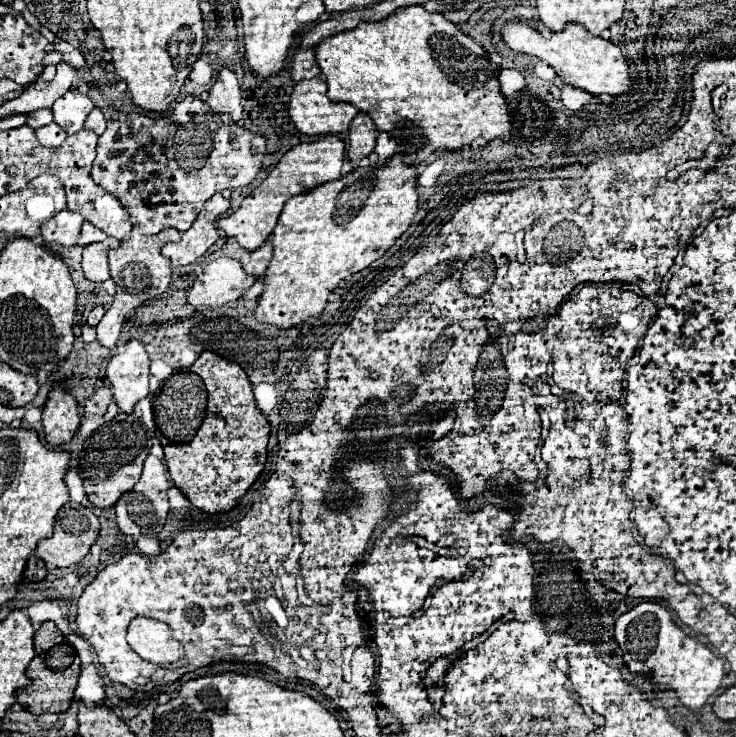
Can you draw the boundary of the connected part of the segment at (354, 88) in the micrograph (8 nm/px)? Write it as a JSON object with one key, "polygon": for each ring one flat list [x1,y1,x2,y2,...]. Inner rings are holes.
{"polygon":[[412,5,412,7,406,7,406,9,398,9,392,17,388,17,388,19,384,19,380,23,366,23,366,21,362,21,354,31,344,31,344,33,338,33,338,35,332,35,332,37,324,39,316,47,316,61,318,61,318,65,322,69,322,75,328,81,328,97,332,101,350,103,350,105,358,107,362,113,368,113,378,131,388,133,390,137,394,137,400,143,406,141,406,145,412,147,410,153,422,151,422,159,420,159,422,163,432,153,436,153,440,149,444,149,444,151,458,151,458,149,470,147,472,141,476,141,478,137,484,137,486,141,492,141,492,139,510,141,510,111,508,111,508,105,506,105,504,95,500,93,500,83,498,83,500,67,490,61,488,53,474,39,466,37,460,31,460,27,454,25,454,23,450,23,442,13,428,13,422,5]]}

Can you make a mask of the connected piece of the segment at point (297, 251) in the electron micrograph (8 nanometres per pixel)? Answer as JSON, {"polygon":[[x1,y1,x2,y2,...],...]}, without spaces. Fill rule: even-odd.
{"polygon":[[404,155,390,157,378,169,358,167,336,181,324,183,322,187,314,187,304,195,290,197,280,213,278,225,270,235,274,253,262,277,264,291,254,311,256,319,260,323,276,325,278,329,290,329,310,317,318,317,328,303,328,293,332,293,342,279,356,275,358,271,370,267,376,259,380,259,410,227,416,209,416,167,404,165]]}

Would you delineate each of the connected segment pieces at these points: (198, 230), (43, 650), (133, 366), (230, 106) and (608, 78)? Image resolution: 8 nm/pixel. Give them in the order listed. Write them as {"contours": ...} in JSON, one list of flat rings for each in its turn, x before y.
{"contours":[[[200,215,194,221,194,225,186,233,182,233,182,239,178,243,166,243,162,247,162,255,168,257,174,267,190,265,196,259,200,259,216,241,218,241,216,223]],[[52,621,42,623,42,627,36,631,34,649,36,657,28,667,28,677,32,679,32,685,28,689,18,691,18,703,32,715,62,713,70,707,74,699,76,681,80,675,80,659,76,655,76,649,68,643,68,639,60,633,60,629]],[[136,339,122,345,108,363,106,379,114,389,114,401,122,413,132,413,134,405,148,395,148,367,148,353]],[[222,69,208,93,208,105,214,113,228,113,232,123,242,119,242,95,236,75,230,69]],[[510,21,502,29,502,39,508,43,510,49,546,61,550,67,554,67,554,71,562,77,566,85,588,91,592,95,602,95,602,93,614,95,616,93,618,97,618,95,626,95,634,85,634,79,630,75,630,69,628,69,628,63,622,51,612,41,594,37,582,25,570,23,566,25,562,33,552,33,552,37,546,39,540,31,532,29,528,23]]]}

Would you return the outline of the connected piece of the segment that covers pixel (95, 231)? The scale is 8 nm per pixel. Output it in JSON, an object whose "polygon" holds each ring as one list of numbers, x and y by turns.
{"polygon":[[88,221,82,225,82,231,80,231,80,239,78,239,78,245,80,247,86,247,90,243,96,243,96,241,104,241,106,239,106,233,102,233,98,227,90,225]]}

